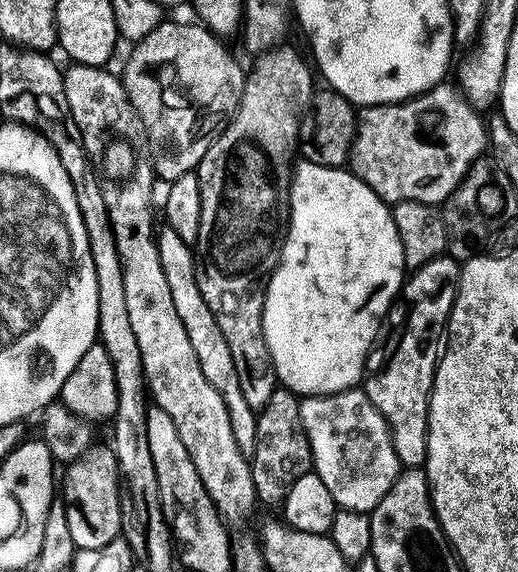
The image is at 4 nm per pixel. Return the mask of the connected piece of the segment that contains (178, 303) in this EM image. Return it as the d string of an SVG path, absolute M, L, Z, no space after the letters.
M168 226L162 227L155 236L157 253L159 254L159 266L163 266L163 278L167 278L167 290L171 290L171 302L175 302L175 314L179 314L179 322L183 322L183 330L187 330L187 338L191 341L191 347L195 350L195 358L199 358L199 370L203 370L203 378L215 386L219 398L223 398L223 406L227 406L227 418L231 418L231 434L235 434L235 446L239 446L239 454L251 458L255 454L255 442L257 441L257 413L251 410L251 405L245 400L243 389L239 386L239 374L235 374L235 362L231 359L231 349L219 331L219 322L215 322L215 314L211 314L211 306L203 298L199 291L199 282L195 278L195 262L193 261L194 249L175 230Z

